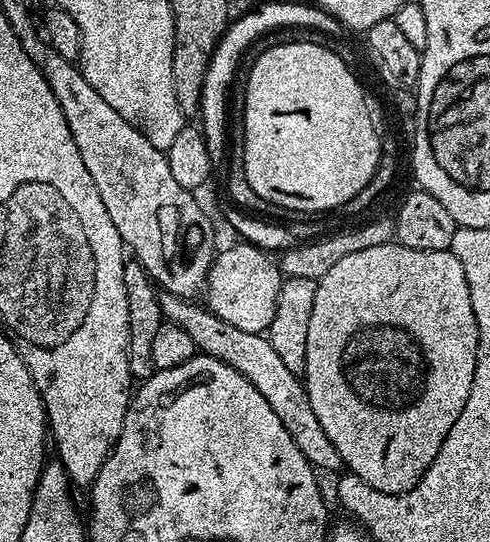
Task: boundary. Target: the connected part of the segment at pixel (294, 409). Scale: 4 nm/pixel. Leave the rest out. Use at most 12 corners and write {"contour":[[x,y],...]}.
{"contour":[[158,293],[163,319],[239,370],[311,466],[339,465],[305,381],[265,333]]}

